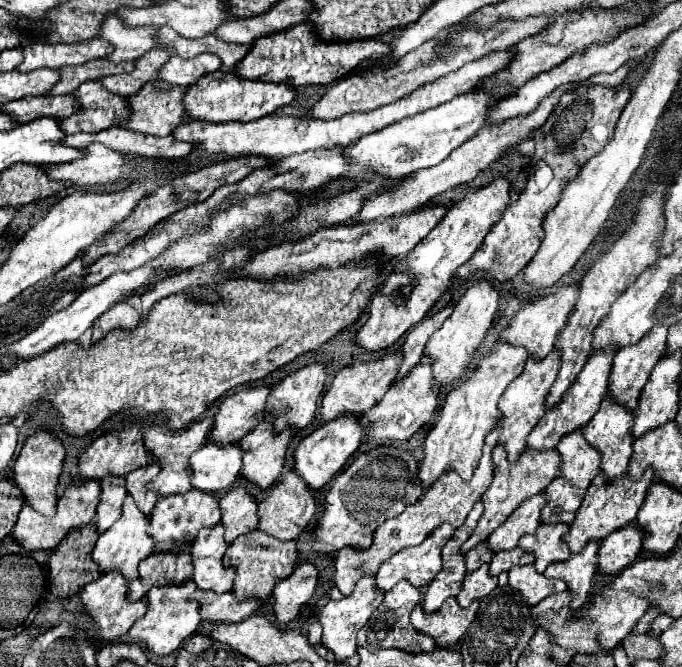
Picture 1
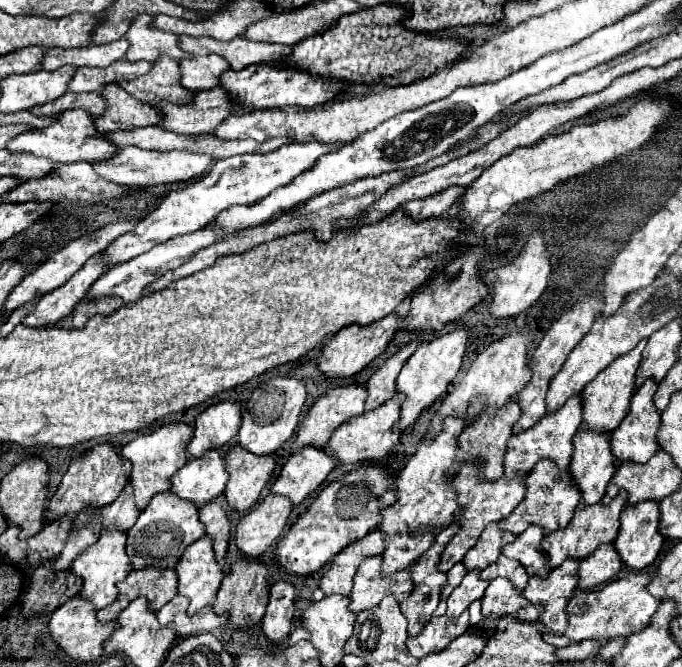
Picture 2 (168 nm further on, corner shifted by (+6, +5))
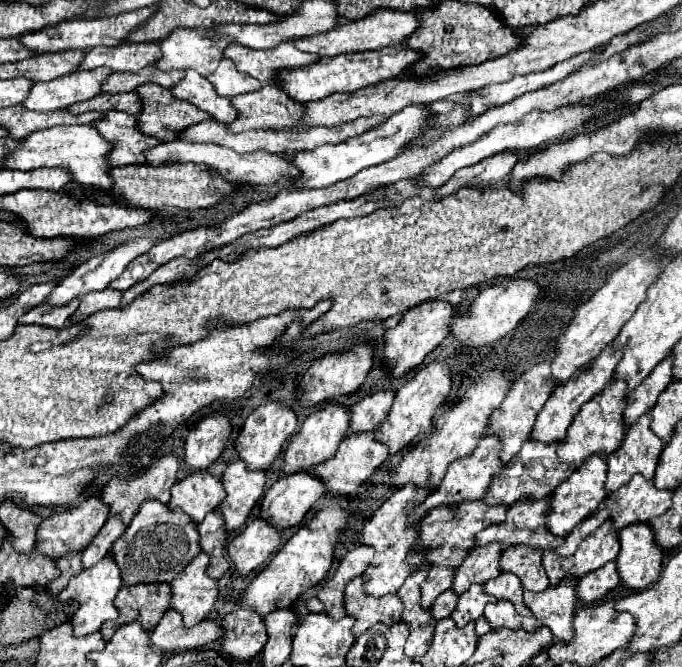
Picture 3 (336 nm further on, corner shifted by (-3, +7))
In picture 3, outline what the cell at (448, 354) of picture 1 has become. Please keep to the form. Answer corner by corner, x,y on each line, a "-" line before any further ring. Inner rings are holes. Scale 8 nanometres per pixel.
428,363
426,367
416,369
414,375
406,377
402,387
396,391
392,409
386,417
386,421
378,429
378,441
386,443
390,447
390,453
398,453
402,447
406,447
416,435
430,433
432,429
432,417
438,409
438,405
446,399
450,393
452,379
450,379
450,367
446,363

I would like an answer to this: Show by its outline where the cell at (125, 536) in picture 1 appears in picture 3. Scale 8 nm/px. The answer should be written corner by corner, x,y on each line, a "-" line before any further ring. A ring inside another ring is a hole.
108,553
102,561
98,561
90,569
84,569
80,575
70,579
68,587
58,597
60,597
60,601
76,599
80,605
72,617
72,625
74,625
76,635
94,633
102,627
104,621
116,621
118,619
118,609
114,605
114,597
120,591
120,587
122,587
122,575
120,575
120,567
118,567
112,553

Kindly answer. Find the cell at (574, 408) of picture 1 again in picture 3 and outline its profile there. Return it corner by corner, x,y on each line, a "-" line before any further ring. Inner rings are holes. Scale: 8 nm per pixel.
528,439
520,453
514,455
508,463
508,469
504,469
502,473
498,473
498,477
494,477
492,485
490,485
490,493
486,493
484,501
490,501
490,505
494,503
504,503
504,505
512,505
518,499
542,499
546,495
550,495
562,481
566,481
574,469
570,469
568,465
564,465
562,461
558,461
558,447
560,441
554,443
542,443
536,439

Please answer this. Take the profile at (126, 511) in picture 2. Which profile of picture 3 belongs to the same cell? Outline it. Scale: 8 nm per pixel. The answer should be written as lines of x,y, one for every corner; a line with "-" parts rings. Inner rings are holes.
110,517
106,521
106,525
100,529
100,533
92,539
92,543
84,549
84,569
98,563
106,551
110,551
110,547
114,545
114,541
126,531
128,525
122,523
122,517

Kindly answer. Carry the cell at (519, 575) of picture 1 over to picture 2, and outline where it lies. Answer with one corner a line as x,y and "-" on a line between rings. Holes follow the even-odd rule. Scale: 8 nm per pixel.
495,579
489,583
483,599
481,599
481,613
485,617
505,617
515,615
521,621
535,623
539,619
541,607
535,607
519,595
507,579

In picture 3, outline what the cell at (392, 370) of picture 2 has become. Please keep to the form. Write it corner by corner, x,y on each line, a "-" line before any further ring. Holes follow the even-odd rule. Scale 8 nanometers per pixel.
378,391
378,393
366,395
362,401
352,405
352,419
350,419
348,433
370,431
378,427
388,417
392,399
394,399
392,391

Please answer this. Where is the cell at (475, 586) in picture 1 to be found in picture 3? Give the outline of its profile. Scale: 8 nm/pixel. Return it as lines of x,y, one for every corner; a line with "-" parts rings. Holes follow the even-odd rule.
472,585
466,593
460,595
458,605
452,611
452,619
458,627
464,627
468,621
476,621
478,617
482,617
484,607
490,601
494,601
494,597
484,591
484,585

